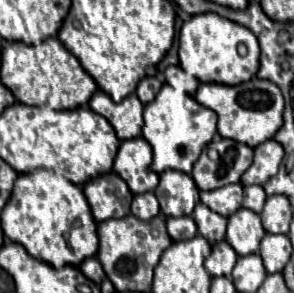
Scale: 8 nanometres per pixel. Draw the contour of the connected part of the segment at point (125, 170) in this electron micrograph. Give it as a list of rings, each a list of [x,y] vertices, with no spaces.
[[[143,137],[127,139],[121,143],[119,153],[113,163],[113,171],[127,181],[129,189],[137,193],[147,193],[153,191],[155,185],[159,183],[159,175],[151,171],[151,145]]]

